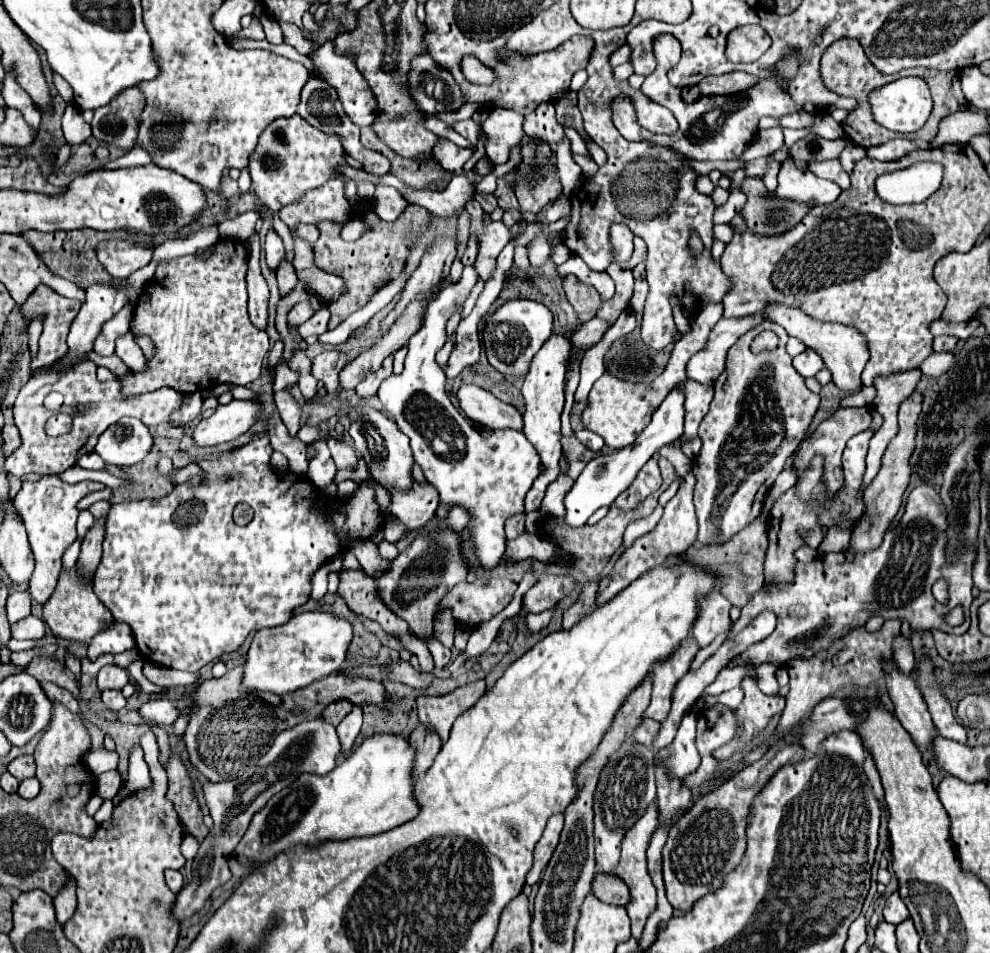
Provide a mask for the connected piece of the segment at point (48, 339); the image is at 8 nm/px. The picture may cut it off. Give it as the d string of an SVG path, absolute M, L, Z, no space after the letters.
M39 284L29 298L21 304L21 310L31 318L43 316L43 332L39 338L39 354L33 360L33 370L37 366L47 366L57 362L57 356L65 354L65 336L69 332L71 320L79 312L79 300L69 300L57 294L47 284Z

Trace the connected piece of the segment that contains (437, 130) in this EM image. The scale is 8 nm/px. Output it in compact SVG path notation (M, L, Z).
M429 116L425 122L425 127L440 137L451 140L458 146L474 149L473 145L464 137L459 135L451 126L439 120L435 116Z

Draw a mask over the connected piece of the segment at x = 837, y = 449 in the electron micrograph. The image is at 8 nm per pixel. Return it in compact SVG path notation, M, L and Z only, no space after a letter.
M839 408L831 418L823 420L817 430L807 436L799 450L793 456L793 470L797 472L797 480L803 476L803 472L811 466L811 460L815 456L823 456L823 486L825 486L825 494L829 498L835 496L835 492L839 492L839 488L843 486L843 466L841 466L841 456L845 450L845 444L851 436L867 430L871 424L871 408Z

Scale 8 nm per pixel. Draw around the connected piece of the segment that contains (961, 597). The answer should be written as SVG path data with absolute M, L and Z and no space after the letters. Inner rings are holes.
M915 488L909 498L907 498L907 506L905 506L905 514L901 518L901 522L891 528L885 538L883 544L867 554L851 554L851 552L839 552L839 554L825 554L819 556L817 560L813 560L811 564L797 564L797 572L795 572L795 582L789 588L771 588L769 592L757 592L747 606L741 608L741 616L739 620L733 624L729 638L733 638L735 634L739 634L745 626L749 626L749 622L759 616L763 610L773 610L779 618L777 628L771 636L767 636L765 640L749 646L745 652L737 654L733 660L729 660L727 668L739 666L743 664L747 658L751 660L753 666L761 666L765 662L771 664L785 664L791 658L813 658L815 654L827 650L831 644L835 644L837 640L841 640L849 630L861 628L865 626L865 622L871 616L881 616L885 620L889 618L903 618L911 624L913 630L921 630L921 632L931 632L933 628L943 630L947 634L963 634L970 626L970 605L973 600L971 588L971 566L973 566L973 556L961 556L961 560L957 560L957 564L945 564L945 538L941 538L943 532L943 504L939 494L933 488ZM943 578L947 582L947 590L949 590L949 600L945 604L937 602L931 594L931 586L935 580ZM955 606L962 606L965 614L965 621L961 626L947 626L943 622L943 614L947 614L949 610L953 610Z

